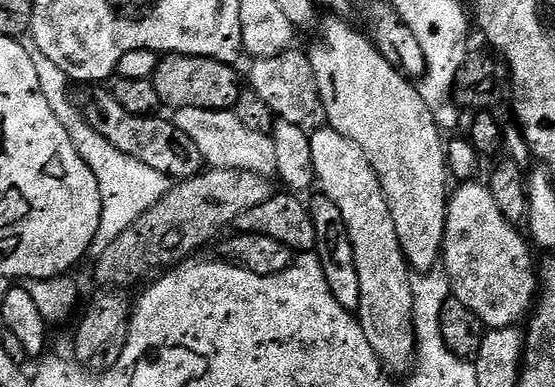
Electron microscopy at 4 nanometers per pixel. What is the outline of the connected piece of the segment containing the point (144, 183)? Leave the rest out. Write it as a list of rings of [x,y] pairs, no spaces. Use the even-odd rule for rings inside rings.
[[[32,39],[25,42],[25,47],[28,51],[28,59],[32,59],[32,64],[36,67],[36,79],[40,83],[40,91],[44,99],[48,99],[48,107],[52,107],[64,131],[68,131],[80,159],[88,163],[92,175],[96,175],[96,183],[100,187],[102,214],[100,227],[96,231],[96,239],[92,243],[90,253],[97,255],[107,250],[108,245],[118,235],[126,231],[130,224],[140,219],[165,193],[169,192],[172,186],[171,178],[148,167],[148,163],[140,163],[140,159],[132,159],[132,155],[124,155],[124,151],[116,151],[116,147],[108,143],[104,135],[100,135],[90,126],[83,110],[77,104],[74,106],[66,98],[72,88],[72,82],[64,75],[64,71],[60,71],[60,67],[56,67],[56,63],[52,63],[52,59],[48,59],[48,55],[44,55]]]

